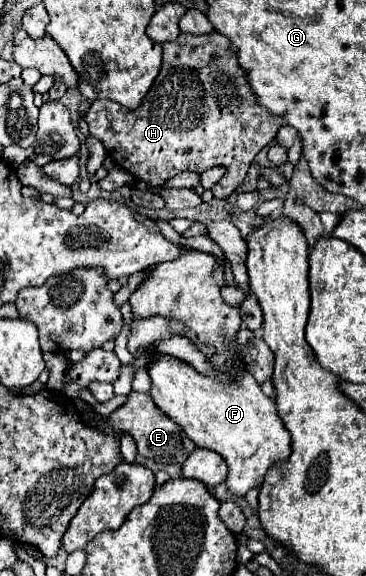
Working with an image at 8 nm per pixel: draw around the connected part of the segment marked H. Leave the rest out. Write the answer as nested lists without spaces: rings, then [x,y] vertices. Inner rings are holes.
[[[216,31],[208,35],[180,33],[176,41],[164,43],[162,47],[162,69],[142,99],[142,105],[136,111],[126,111],[114,101],[92,103],[86,115],[90,135],[102,141],[118,167],[154,187],[164,185],[168,179],[184,171],[204,173],[212,167],[226,167],[226,175],[214,185],[212,191],[216,199],[228,199],[242,185],[254,157],[274,139],[278,127],[286,125],[286,121],[282,117],[270,115],[270,111],[256,103],[250,85],[246,83],[246,71],[238,67],[238,61],[230,51],[230,39],[224,35]]]

